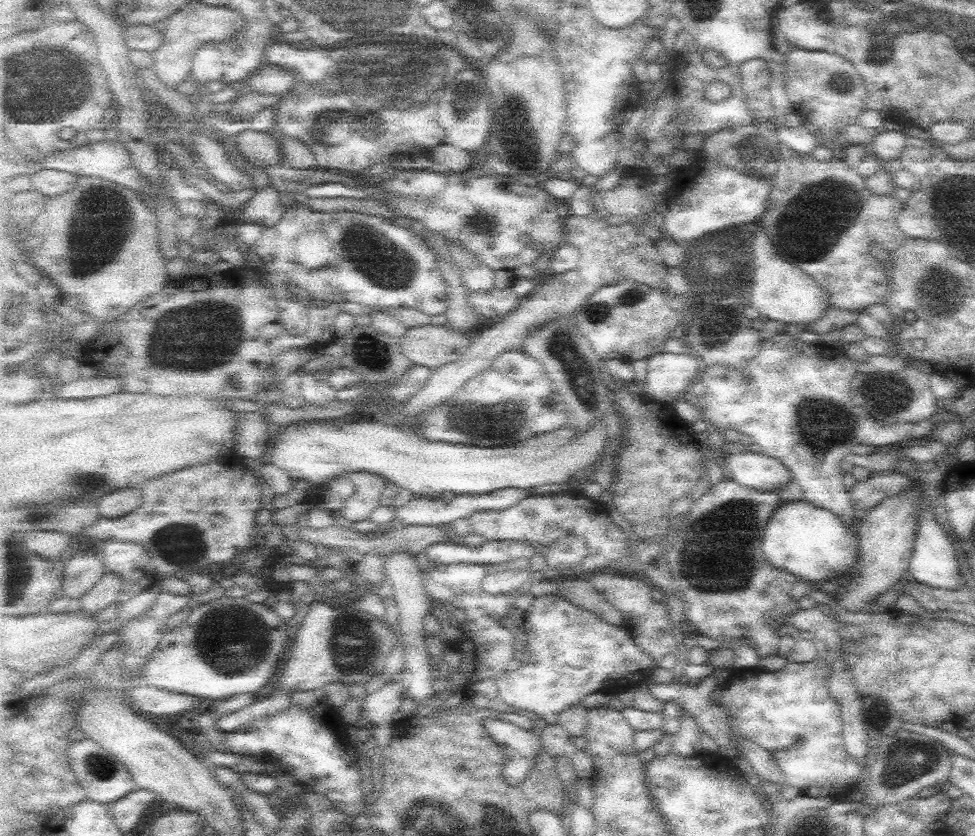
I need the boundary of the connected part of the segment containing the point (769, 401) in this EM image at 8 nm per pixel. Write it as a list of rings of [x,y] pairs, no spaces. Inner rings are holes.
[[[776,334],[776,336],[770,336],[766,339],[763,339],[762,346],[758,354],[754,358],[748,360],[746,368],[750,374],[750,379],[744,379],[743,376],[740,376],[737,371],[732,368],[732,366],[725,365],[711,365],[706,371],[700,373],[700,377],[707,386],[707,392],[705,393],[704,400],[706,402],[706,407],[703,412],[703,420],[705,420],[710,429],[716,429],[720,432],[726,431],[728,429],[734,429],[745,439],[746,442],[756,442],[758,446],[762,446],[764,454],[767,456],[776,458],[780,460],[787,468],[791,471],[791,476],[793,480],[796,480],[797,485],[800,486],[802,492],[804,492],[804,500],[807,503],[831,510],[842,522],[846,522],[848,526],[854,527],[857,525],[856,530],[858,530],[858,522],[855,520],[854,516],[854,503],[851,492],[846,490],[844,487],[843,479],[845,473],[842,471],[841,463],[844,458],[851,456],[852,449],[856,445],[868,445],[873,447],[883,447],[885,445],[893,445],[897,442],[902,442],[903,440],[906,443],[918,443],[918,440],[923,438],[929,439],[932,435],[932,420],[922,420],[920,422],[898,422],[897,424],[881,424],[876,418],[873,418],[872,415],[868,415],[865,408],[856,406],[853,402],[851,396],[850,384],[852,378],[856,376],[856,366],[854,366],[854,360],[850,360],[850,354],[845,350],[841,345],[828,345],[824,342],[817,343],[806,343],[800,340],[800,337],[794,337],[790,334]]]

